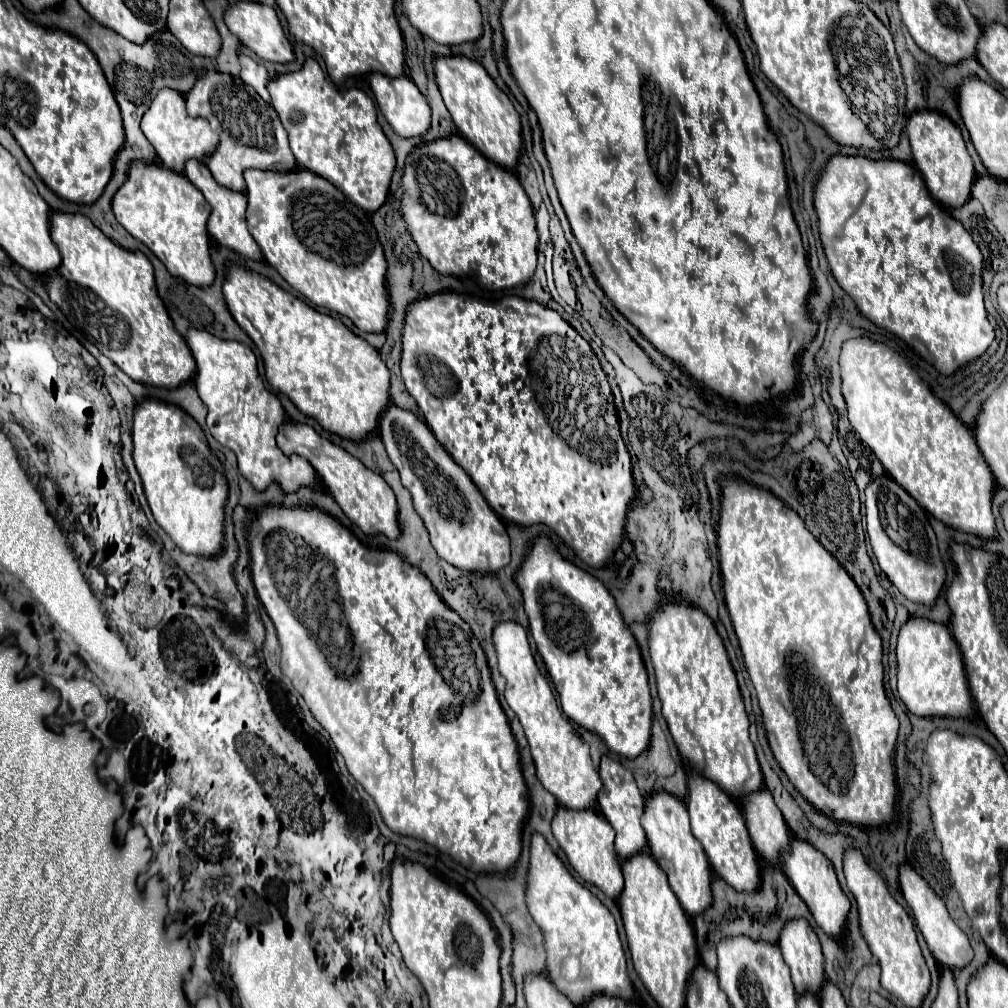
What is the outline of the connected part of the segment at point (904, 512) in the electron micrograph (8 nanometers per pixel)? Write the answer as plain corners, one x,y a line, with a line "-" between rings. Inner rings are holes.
880,476
866,488
866,524
876,562
890,582
910,602
932,606
944,584
944,564
940,560
936,536
928,524
928,516
918,502
890,476

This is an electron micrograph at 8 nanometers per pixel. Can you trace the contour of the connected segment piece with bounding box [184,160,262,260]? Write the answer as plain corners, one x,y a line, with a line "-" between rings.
188,160
186,168
184,168
184,174
204,194
204,198
208,200
208,204
212,208
212,214
208,218
208,232
210,232
210,236
214,236
222,246
232,248
234,252
238,252
238,254
242,254
246,258
260,260
262,252
260,252
256,240
252,238
252,234
248,232
248,226
246,226
246,206
248,206
246,194
244,192
232,192
232,190
216,184
216,180
212,178
210,170
206,168
206,164
202,160

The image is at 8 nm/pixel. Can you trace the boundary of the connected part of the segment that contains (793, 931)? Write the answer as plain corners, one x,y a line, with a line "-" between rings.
804,918
786,922
778,946
792,972
796,992
810,990
818,994
824,984
824,956
810,922

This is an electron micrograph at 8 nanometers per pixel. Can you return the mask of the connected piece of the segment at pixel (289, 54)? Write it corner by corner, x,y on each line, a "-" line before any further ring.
236,2
234,6
230,6
230,8
224,12
224,22
226,22
228,30
230,30
246,48
250,48
252,52
256,52
262,60
280,62
280,64
286,64
286,62
292,62
292,60
294,60
294,50
292,50
290,42
288,42
286,36
284,36
280,18
278,18
278,14
276,14
274,8
264,6
262,2

